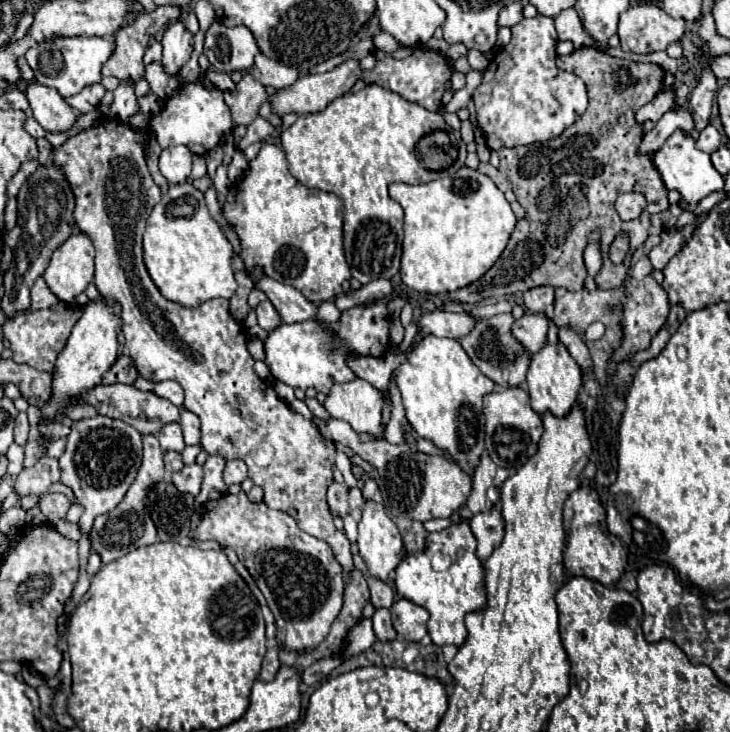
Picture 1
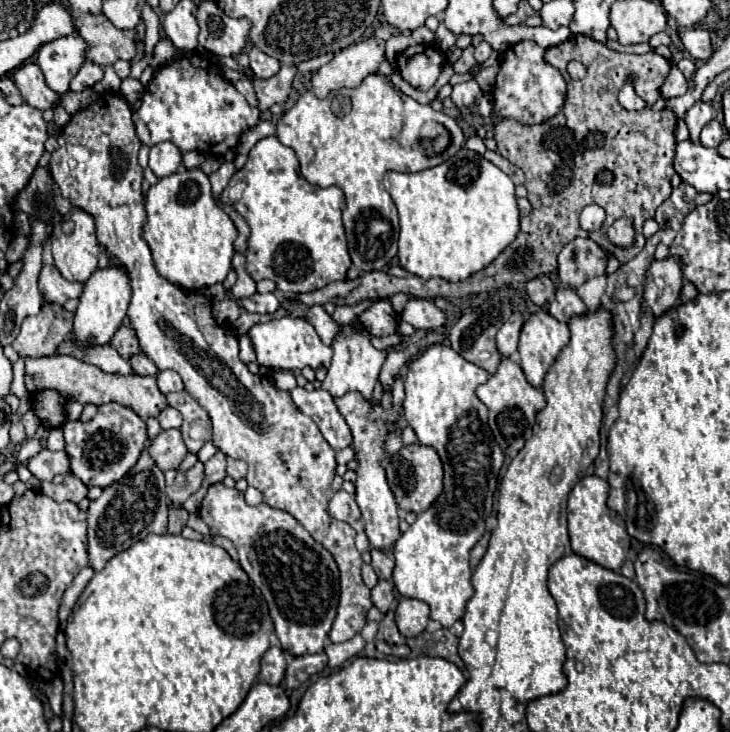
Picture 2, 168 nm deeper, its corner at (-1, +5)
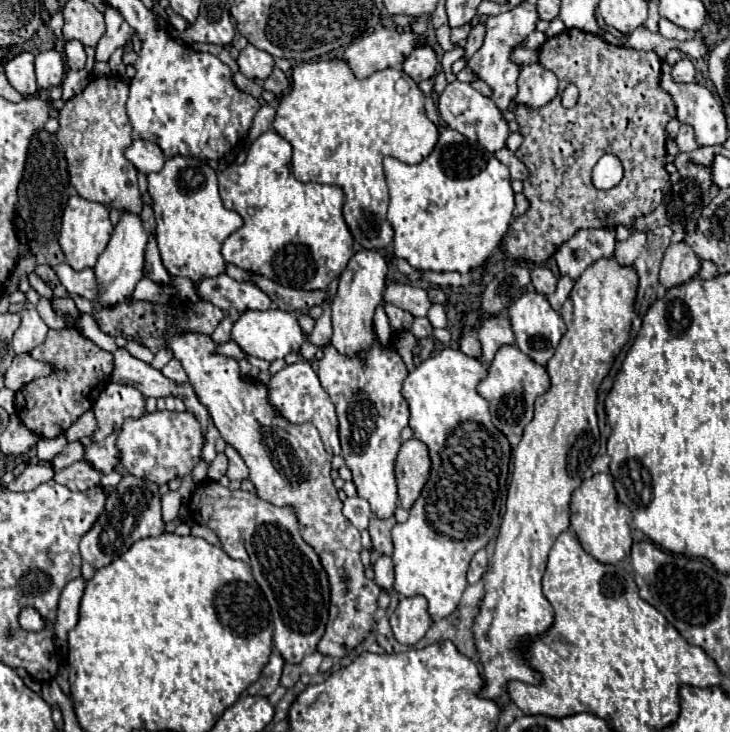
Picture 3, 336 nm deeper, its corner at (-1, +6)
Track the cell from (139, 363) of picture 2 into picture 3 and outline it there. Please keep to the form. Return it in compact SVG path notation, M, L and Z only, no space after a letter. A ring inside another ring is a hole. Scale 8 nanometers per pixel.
M131 341L131 343L127 345L127 349L129 349L129 353L131 353L133 357L137 357L137 359L141 359L141 361L145 361L145 363L151 363L151 359L153 359L153 353L151 353L145 345L141 345L141 343L137 343L137 341Z

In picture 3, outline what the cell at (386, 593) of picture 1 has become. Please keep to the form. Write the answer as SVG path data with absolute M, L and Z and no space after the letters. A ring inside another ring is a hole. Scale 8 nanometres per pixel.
M371 517L369 533L371 533L371 539L373 539L373 551L375 551L375 553L385 553L385 555L391 555L391 553L393 553L389 523L387 523L385 519Z

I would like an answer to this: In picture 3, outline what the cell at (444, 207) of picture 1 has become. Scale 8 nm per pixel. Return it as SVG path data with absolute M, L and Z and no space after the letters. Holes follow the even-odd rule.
M437 123L439 127L439 139L437 139L437 145L433 147L433 151L429 153L429 157L425 157L421 163L417 165L407 165L407 163L401 163L399 159L395 157L385 157L383 159L383 169L385 169L385 177L387 177L387 185L389 185L389 223L395 231L395 237L393 237L393 245L395 245L395 255L397 257L403 257L409 261L411 267L415 269L421 269L421 271L459 271L459 273L467 273L469 269L481 265L501 243L503 235L507 233L509 229L509 223L513 219L513 207L515 207L515 201L513 201L513 189L511 189L511 179L509 179L509 169L493 155L489 153L483 145L463 137L459 131L455 129L449 129L441 123Z

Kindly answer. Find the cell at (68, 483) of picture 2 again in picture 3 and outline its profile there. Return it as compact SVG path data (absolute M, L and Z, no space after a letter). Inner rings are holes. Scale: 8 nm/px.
M77 461L55 473L55 481L67 485L71 491L87 491L91 487L97 487L101 477L103 473L87 461Z

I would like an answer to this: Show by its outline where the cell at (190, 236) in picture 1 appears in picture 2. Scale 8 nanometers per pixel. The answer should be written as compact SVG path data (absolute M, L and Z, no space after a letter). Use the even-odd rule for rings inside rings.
M179 168L175 174L167 178L159 178L159 182L151 186L147 192L145 212L147 212L147 222L143 224L143 238L151 248L153 264L157 272L171 284L185 290L199 290L213 284L221 284L227 278L227 274L233 270L231 258L233 258L233 242L237 238L237 228L229 220L229 216L215 204L211 196L209 178L199 168L193 170Z

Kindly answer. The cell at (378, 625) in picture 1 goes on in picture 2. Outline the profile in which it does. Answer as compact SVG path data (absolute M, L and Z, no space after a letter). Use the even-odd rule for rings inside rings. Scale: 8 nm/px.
M379 580L377 586L371 590L371 596L373 596L373 604L381 610L381 614L387 614L391 604L393 604L393 600L395 600L393 584L385 582L385 580Z

